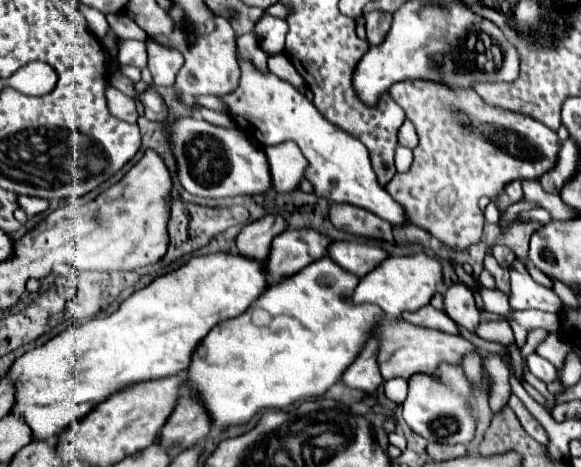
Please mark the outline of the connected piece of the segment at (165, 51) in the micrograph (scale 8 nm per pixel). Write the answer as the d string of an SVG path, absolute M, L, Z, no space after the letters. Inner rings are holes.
M153 38L147 40L149 62L147 68L153 74L155 86L173 86L177 72L183 66L183 54L177 48L167 48Z

